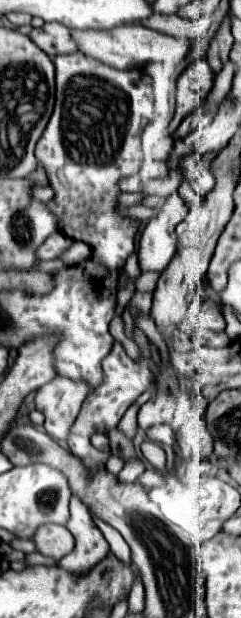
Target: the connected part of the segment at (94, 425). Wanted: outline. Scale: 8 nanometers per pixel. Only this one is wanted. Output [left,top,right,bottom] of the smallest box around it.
[67,337,161,467]

